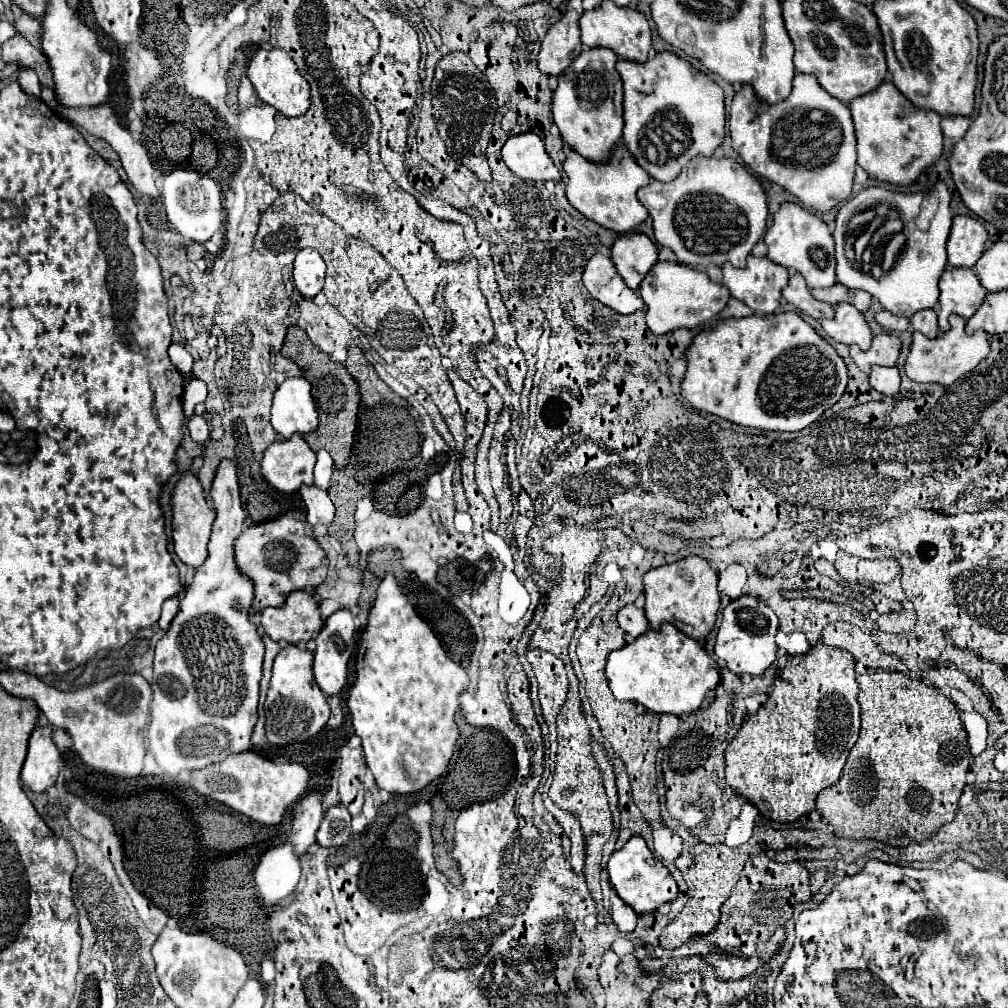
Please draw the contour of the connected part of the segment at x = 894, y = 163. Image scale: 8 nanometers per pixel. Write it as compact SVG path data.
M884 82L876 90L854 98L850 112L858 138L858 164L876 180L906 186L942 154L940 116L932 110L916 108L892 82Z

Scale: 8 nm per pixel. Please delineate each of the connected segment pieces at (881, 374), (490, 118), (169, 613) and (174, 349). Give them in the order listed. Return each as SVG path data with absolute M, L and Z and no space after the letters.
M872 366L872 372L870 372L868 380L870 380L870 386L884 396L894 396L898 392L898 386L900 386L898 368Z
M452 52L440 58L436 64L436 74L432 80L432 116L438 124L440 138L446 142L448 154L460 164L468 166L480 180L492 180L488 162L486 162L486 146L490 138L490 130L496 114L496 100L492 90L482 78L482 72L474 66L468 54Z
M178 594L178 596L172 596L172 598L168 598L168 600L164 602L164 606L162 606L162 616L160 616L160 622L158 622L162 630L166 630L166 628L170 626L172 618L174 618L176 612L178 612L178 604L180 604L180 594Z
M172 344L170 348L168 348L168 356L170 356L170 360L172 360L172 364L184 374L184 372L190 372L190 368L192 368L192 356L182 348L182 346L178 346L178 344Z

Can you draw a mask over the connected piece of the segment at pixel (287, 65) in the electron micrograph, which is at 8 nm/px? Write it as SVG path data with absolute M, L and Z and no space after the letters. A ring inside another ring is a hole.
M260 48L254 54L254 58L250 60L246 76L252 82L258 98L262 102L274 106L280 114L300 116L300 114L304 114L308 110L308 106L310 106L310 90L306 86L306 80L302 80L302 76L298 76L298 70L294 68L294 62L288 56L288 52L276 50L276 48Z

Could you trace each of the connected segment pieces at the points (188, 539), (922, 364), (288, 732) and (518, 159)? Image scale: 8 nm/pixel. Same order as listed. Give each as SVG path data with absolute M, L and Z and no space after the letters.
M186 470L182 474L182 478L176 482L176 486L172 490L172 496L170 496L170 502L172 502L174 550L176 550L176 554L178 554L178 558L182 562L186 562L188 566L198 568L206 560L206 556L208 556L206 544L208 544L208 538L210 538L212 522L214 522L214 510L212 510L212 506L204 498L202 484L198 482L198 478L190 470Z
M952 314L950 316L950 330L932 338L932 340L926 338L924 334L920 334L920 332L914 332L912 334L912 346L910 346L906 364L904 364L908 378L912 378L914 382L924 382L924 384L936 382L936 384L942 384L942 386L950 386L962 374L970 372L980 360L984 360L986 354L990 352L986 332L978 330L978 332L974 332L974 336L968 336L964 332L964 324L966 324L964 318Z
M286 646L278 652L272 666L272 678L270 678L264 710L266 737L270 744L282 746L292 742L304 742L326 726L330 718L330 706L322 690L314 682L310 650L298 646Z
M534 132L510 136L502 148L504 164L520 178L530 182L560 180L558 168L544 150L544 142Z

